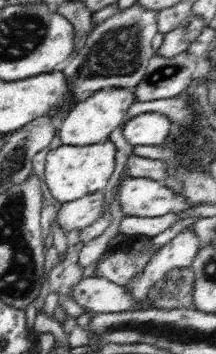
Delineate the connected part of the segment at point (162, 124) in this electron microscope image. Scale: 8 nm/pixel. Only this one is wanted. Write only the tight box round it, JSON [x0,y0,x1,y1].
[122,112,171,146]

